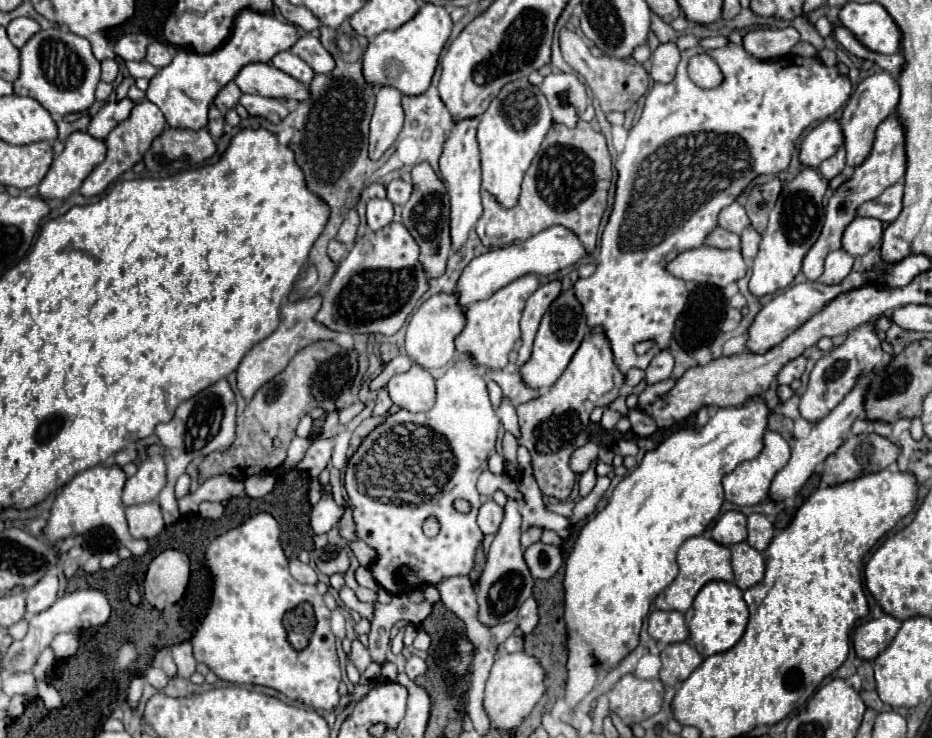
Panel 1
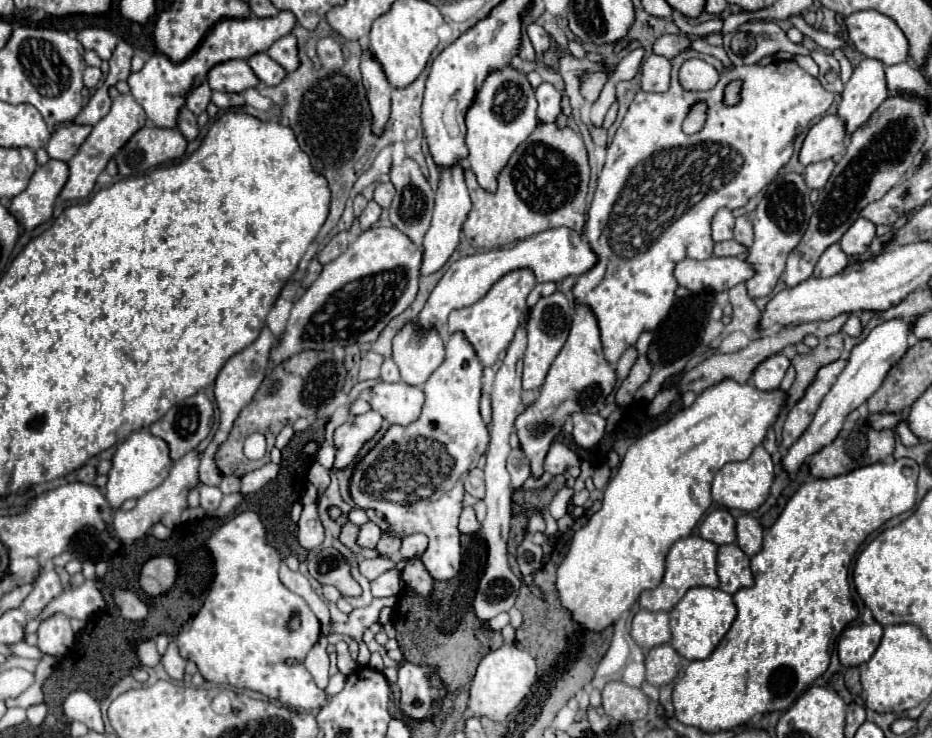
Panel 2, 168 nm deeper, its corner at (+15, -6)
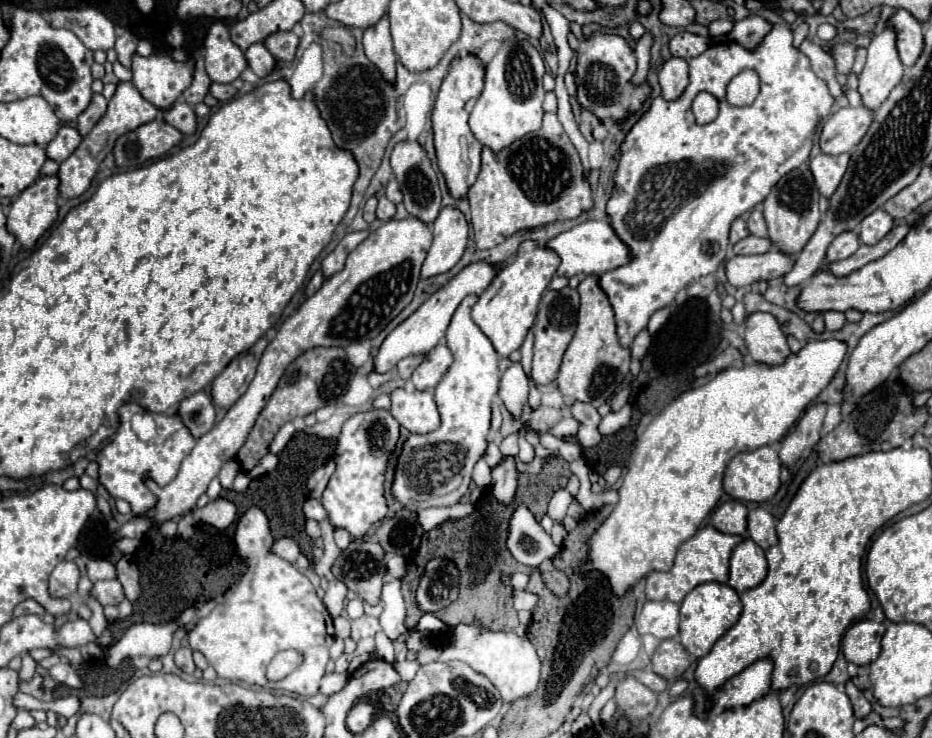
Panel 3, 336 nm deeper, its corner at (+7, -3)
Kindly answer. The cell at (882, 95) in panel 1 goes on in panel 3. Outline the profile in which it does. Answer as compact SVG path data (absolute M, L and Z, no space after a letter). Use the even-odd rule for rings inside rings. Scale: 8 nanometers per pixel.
M891 27L883 29L871 39L867 51L867 63L859 75L857 91L863 105L875 111L903 77L903 63L895 47L895 31Z

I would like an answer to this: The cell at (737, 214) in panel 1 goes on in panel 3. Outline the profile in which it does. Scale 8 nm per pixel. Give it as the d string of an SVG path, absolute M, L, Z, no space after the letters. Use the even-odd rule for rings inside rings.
M737 217L737 219L733 221L733 225L731 225L731 231L729 231L729 241L731 241L731 245L735 245L735 243L741 241L741 239L745 239L747 235L749 235L749 231L747 231L745 219L743 219L743 217Z

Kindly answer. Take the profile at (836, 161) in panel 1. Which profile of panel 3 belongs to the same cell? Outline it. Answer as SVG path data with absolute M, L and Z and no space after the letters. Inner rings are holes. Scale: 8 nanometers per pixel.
M849 153L843 155L817 155L811 159L811 173L815 177L815 185L823 197L831 197L833 191L837 189L845 169L849 163Z

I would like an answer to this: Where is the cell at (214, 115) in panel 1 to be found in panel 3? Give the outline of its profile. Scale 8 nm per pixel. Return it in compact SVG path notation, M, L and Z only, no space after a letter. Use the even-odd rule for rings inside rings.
M179 99L169 111L165 111L165 121L169 125L177 127L183 135L193 135L197 131L195 111L185 99Z

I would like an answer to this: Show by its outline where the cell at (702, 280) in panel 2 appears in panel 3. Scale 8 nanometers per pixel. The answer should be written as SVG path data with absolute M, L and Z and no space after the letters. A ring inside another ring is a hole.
M773 249L763 255L735 255L725 263L727 281L733 287L753 285L755 281L771 281L785 275L793 267L791 257Z

